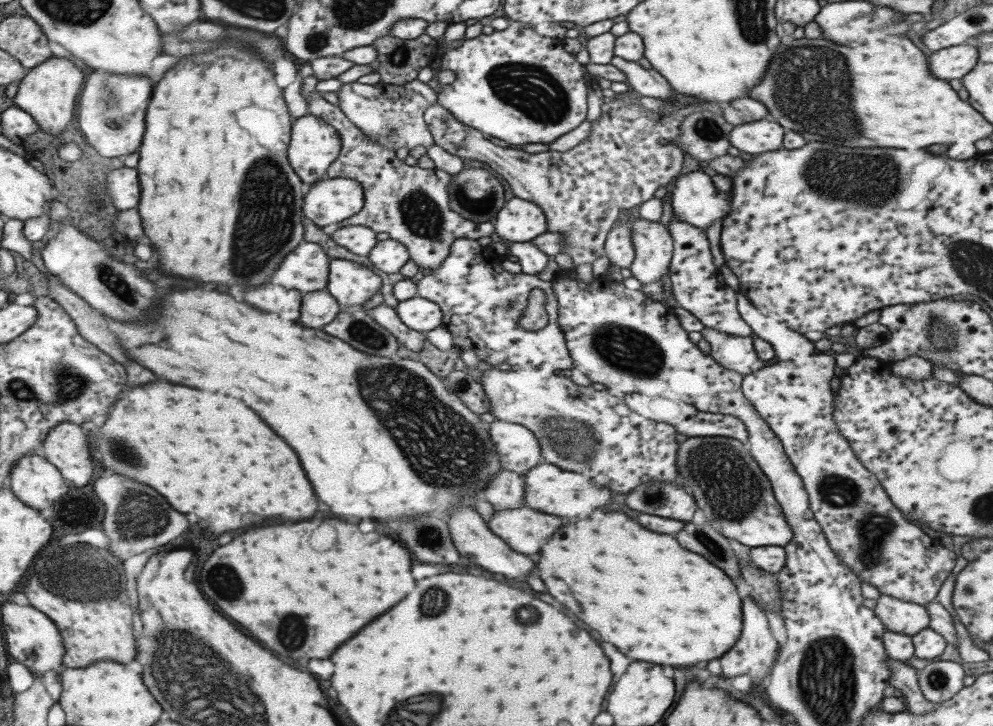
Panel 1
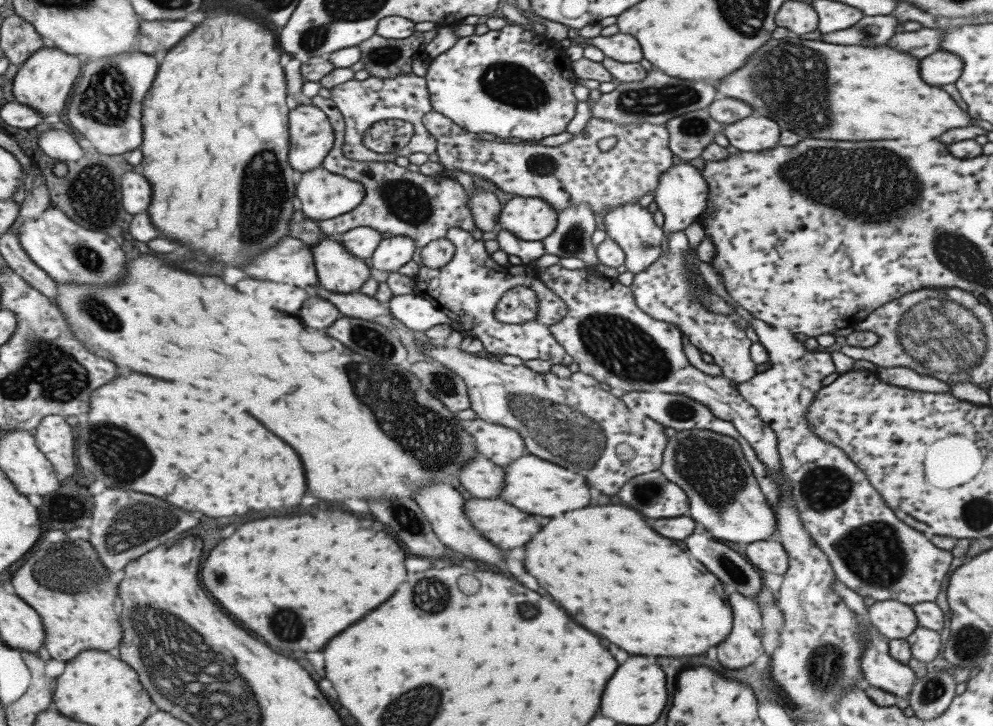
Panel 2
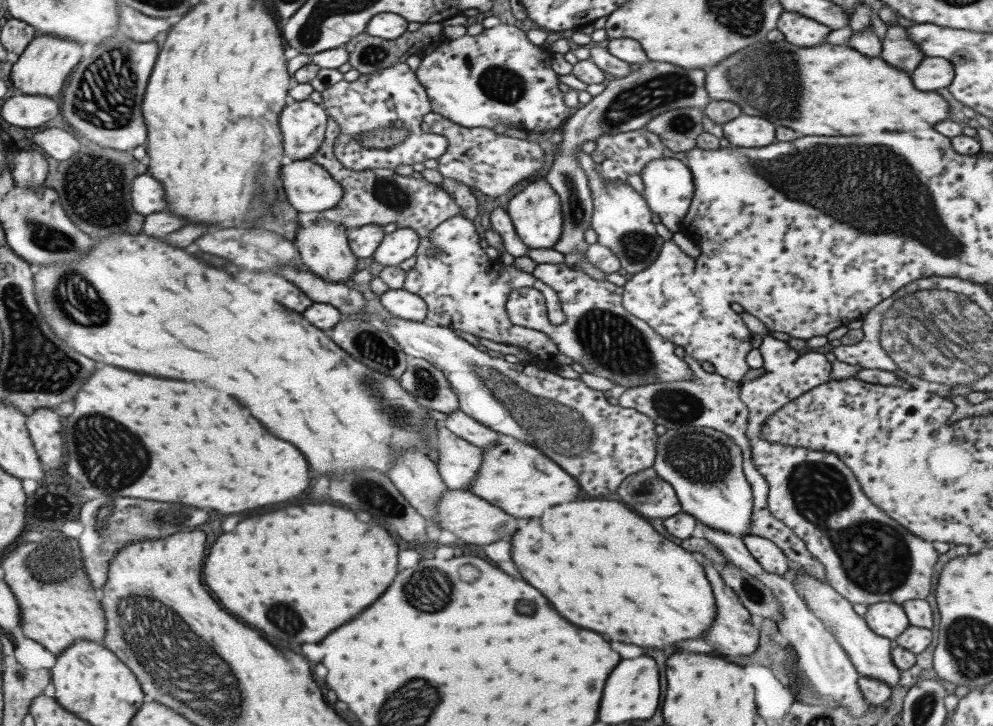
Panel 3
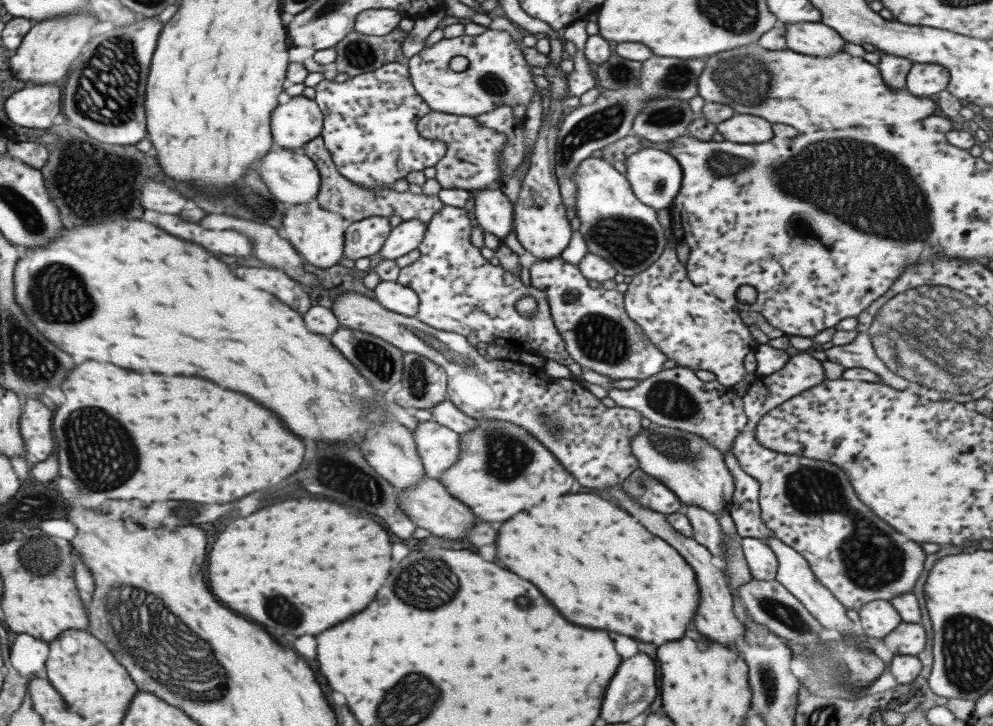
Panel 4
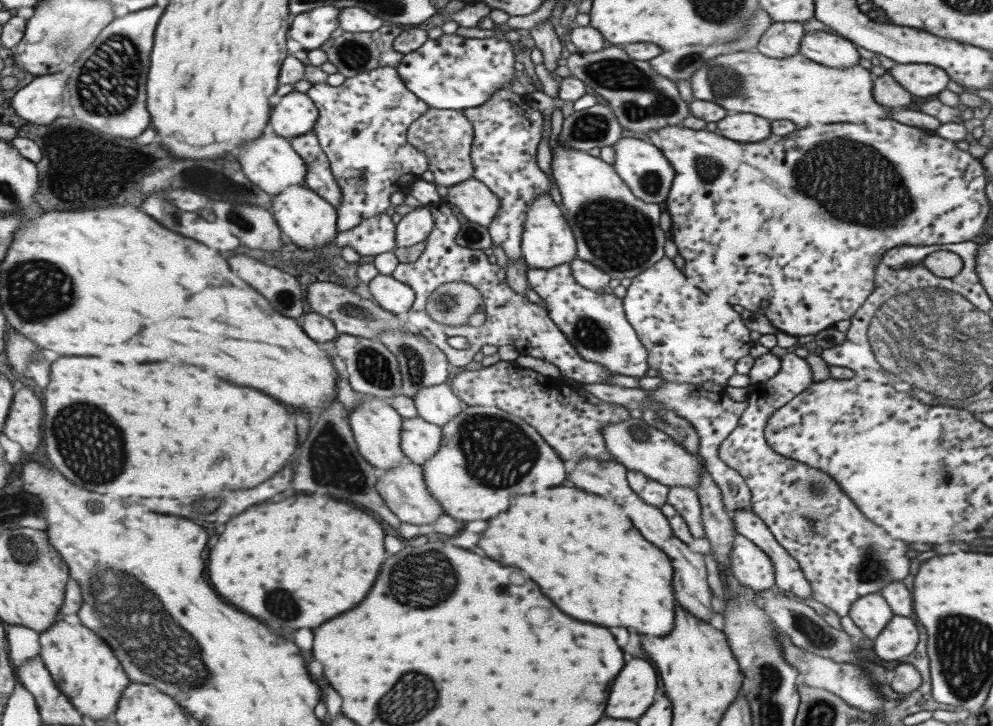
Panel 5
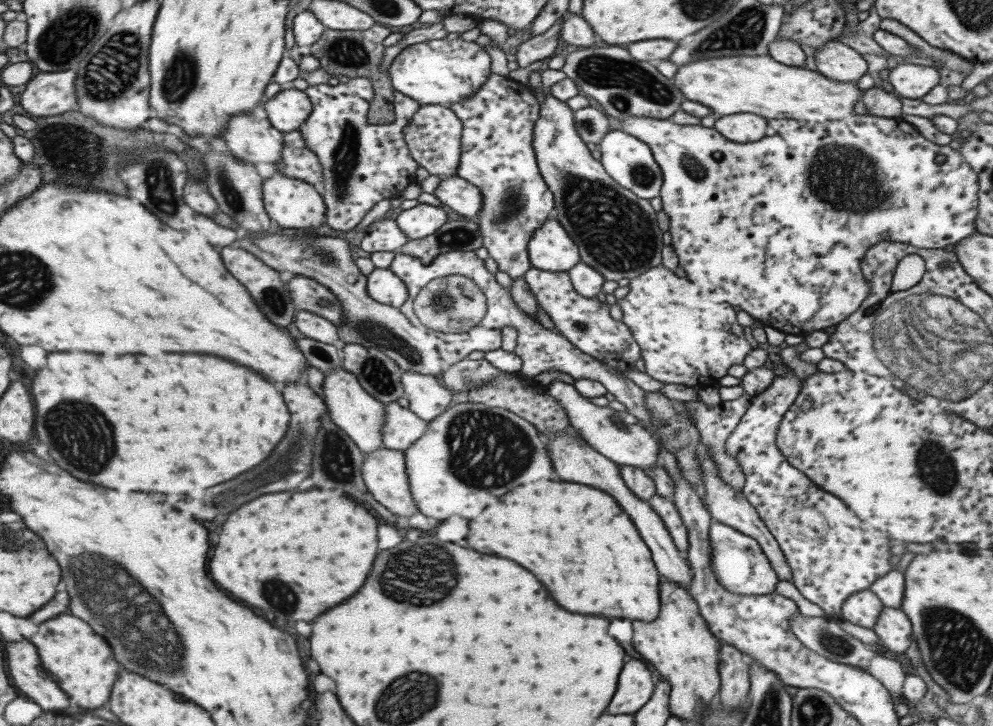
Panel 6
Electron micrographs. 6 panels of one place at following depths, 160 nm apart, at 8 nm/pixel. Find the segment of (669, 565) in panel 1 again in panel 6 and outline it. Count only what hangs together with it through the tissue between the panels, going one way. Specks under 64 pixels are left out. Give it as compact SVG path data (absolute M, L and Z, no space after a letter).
M529 482L513 488L501 496L497 504L481 510L469 520L469 532L465 536L467 546L481 554L495 554L509 558L535 574L535 578L547 588L551 598L569 612L601 614L611 618L629 618L651 622L659 612L659 573L649 558L649 550L641 542L631 520L621 512L615 500L589 486L569 482Z

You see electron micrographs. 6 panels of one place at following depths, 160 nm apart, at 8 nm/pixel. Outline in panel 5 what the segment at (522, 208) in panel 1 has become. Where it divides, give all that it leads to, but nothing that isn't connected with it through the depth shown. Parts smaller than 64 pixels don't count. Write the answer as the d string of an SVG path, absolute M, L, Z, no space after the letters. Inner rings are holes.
M548 17L542 23L535 25L528 31L534 40L534 48L538 48L541 51L543 66L559 82L560 77L555 75L555 68L558 68L557 60L561 56L561 44L553 31L551 18ZM548 192L538 194L526 208L520 251L527 268L554 268L568 263L576 256L576 242L573 233L566 223L562 210L549 197Z

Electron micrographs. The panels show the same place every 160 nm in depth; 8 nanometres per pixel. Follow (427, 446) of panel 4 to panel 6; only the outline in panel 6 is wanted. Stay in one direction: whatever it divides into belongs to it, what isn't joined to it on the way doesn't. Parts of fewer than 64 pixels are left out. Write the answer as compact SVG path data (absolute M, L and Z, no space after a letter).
M394 402L385 403L380 437L382 448L403 452L424 431L426 422L407 407Z

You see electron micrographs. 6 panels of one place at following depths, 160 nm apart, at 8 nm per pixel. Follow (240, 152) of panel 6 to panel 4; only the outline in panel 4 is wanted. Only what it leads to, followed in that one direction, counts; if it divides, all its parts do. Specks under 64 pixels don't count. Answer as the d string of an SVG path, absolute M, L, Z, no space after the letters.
M278 147L269 151L255 168L260 171L261 179L269 187L269 192L286 205L296 205L297 203L307 203L311 199L319 196L321 180L319 168L315 162L304 153L290 151L289 149Z

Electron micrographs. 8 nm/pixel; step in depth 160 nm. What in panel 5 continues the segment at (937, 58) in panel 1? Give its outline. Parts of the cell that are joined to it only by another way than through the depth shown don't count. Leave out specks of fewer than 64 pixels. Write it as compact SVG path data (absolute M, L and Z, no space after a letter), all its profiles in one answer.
M897 63L888 72L903 90L921 98L938 94L950 80L945 71L931 64Z

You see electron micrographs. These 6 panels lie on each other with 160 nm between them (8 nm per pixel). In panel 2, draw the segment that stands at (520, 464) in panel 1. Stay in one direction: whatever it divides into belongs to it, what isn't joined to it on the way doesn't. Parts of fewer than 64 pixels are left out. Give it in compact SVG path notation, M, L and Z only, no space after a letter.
M477 418L463 421L462 426L473 437L477 452L494 462L495 466L502 468L526 452L523 439L513 428L489 424Z

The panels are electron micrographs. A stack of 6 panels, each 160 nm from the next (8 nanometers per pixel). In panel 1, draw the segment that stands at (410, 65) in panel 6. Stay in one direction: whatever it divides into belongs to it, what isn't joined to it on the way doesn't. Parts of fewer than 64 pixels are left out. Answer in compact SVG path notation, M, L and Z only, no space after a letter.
M517 21L507 23L503 30L463 38L460 46L440 55L439 71L449 70L455 79L451 84L441 84L436 92L436 103L461 124L485 136L504 140L510 146L520 148L531 143L549 144L585 120L587 88L595 85L595 80L585 66L575 61L573 54L563 49L563 38L544 37L536 27L524 26Z

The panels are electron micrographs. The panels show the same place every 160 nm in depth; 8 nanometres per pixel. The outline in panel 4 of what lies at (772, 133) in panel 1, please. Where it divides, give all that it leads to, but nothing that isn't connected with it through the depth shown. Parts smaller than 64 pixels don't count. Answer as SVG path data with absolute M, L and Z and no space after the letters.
M749 114L731 115L727 120L716 124L716 131L729 142L739 144L759 144L771 138L771 126Z

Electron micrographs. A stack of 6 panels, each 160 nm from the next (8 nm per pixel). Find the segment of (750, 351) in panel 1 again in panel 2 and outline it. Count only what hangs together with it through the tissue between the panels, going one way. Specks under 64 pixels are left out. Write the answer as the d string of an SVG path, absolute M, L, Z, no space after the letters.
M677 231L677 232L670 232L667 236L667 250L665 252L662 252L655 261L653 261L648 268L645 268L644 271L640 271L637 274L634 274L633 276L633 282L631 282L631 285L628 287L631 291L631 295L633 296L633 301L635 301L635 305L637 305L637 308L640 308L645 314L648 314L649 316L652 316L655 320L663 320L669 324L674 324L677 328L679 328L679 332L681 332L681 335L687 336L687 340L699 350L700 353L706 352L709 353L709 356L713 359L713 364L717 365L720 368L721 375L725 378L728 378L729 380L732 380L735 383L741 383L745 382L748 378L751 378L755 374L755 363L750 359L749 356L749 348L750 348L750 341L747 340L744 330L739 330L737 328L737 324L734 321L734 318L731 316L721 316L721 314L713 314L713 312L708 311L703 305L699 304L697 300L693 300L693 292L695 287L695 283L699 285L704 284L704 281L702 278L697 278L697 280L685 280L685 270L683 270L683 267L686 266L686 262L684 261L684 252L686 252L687 246L687 239L685 238L685 235L683 235L683 231Z

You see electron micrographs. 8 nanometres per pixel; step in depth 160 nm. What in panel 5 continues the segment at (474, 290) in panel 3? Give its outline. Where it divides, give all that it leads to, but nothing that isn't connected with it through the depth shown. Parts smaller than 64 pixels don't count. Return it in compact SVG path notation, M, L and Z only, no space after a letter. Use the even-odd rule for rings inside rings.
M441 204L438 207L431 207L431 214L434 218L434 225L431 232L427 235L424 246L424 252L422 252L417 260L410 263L397 263L395 270L390 276L409 286L414 292L414 302L410 306L407 313L407 322L414 326L414 328L419 332L422 338L427 339L431 344L435 344L439 348L439 336L446 337L462 337L468 342L468 346L463 349L465 356L463 360L455 360L457 364L453 364L453 369L465 366L467 362L471 362L471 356L476 352L480 351L483 344L491 344L491 346L514 346L515 349L519 351L520 356L529 358L530 360L541 359L549 364L553 364L558 368L561 377L571 378L571 380L576 381L578 384L588 385L588 384L609 384L606 380L612 374L605 367L600 364L583 360L581 355L573 348L573 345L563 336L557 325L548 317L546 309L543 307L536 306L528 302L525 296L513 292L513 289L509 288L507 282L504 278L504 270L499 267L497 263L491 264L487 261L487 257L482 250L463 248L456 243L454 236L460 228L460 224L457 218L451 213L451 208L446 204ZM447 282L465 282L469 286L473 286L475 290L479 291L479 296L481 297L481 311L485 315L483 324L478 327L472 327L467 323L461 326L447 326L446 324L439 324L434 320L429 318L429 315L425 312L425 304L427 304L427 298L431 296L431 291L435 288L439 288L441 284L447 284Z

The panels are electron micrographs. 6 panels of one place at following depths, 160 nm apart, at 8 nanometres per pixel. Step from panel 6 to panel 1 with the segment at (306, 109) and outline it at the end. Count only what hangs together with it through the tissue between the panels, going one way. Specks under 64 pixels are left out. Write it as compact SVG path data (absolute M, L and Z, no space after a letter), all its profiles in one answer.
M307 114L293 121L292 142L289 143L287 157L300 180L305 181L305 184L313 184L327 177L328 170L338 155L339 149L340 140L336 130L321 117Z

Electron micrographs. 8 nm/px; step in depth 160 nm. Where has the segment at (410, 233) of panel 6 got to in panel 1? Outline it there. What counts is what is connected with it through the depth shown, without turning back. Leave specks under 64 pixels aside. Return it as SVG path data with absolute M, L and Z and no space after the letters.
M391 239L377 241L367 257L373 266L373 271L376 270L381 274L397 273L409 260L407 249Z

